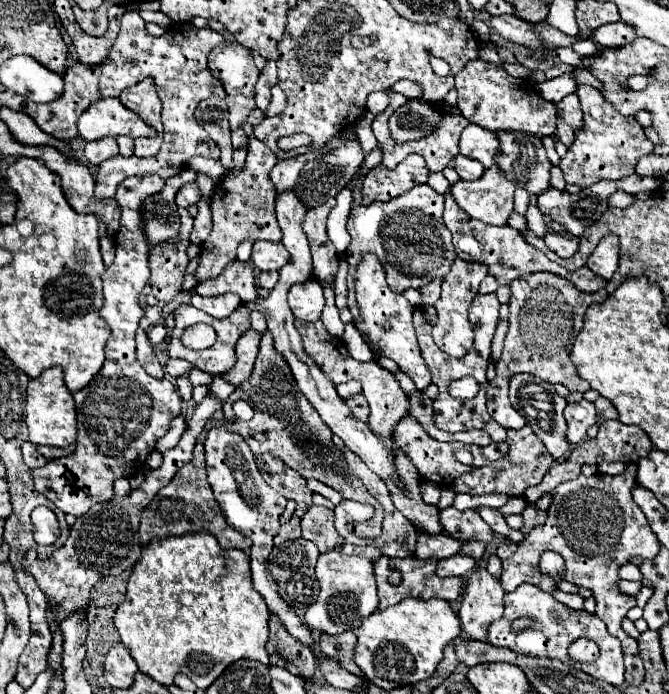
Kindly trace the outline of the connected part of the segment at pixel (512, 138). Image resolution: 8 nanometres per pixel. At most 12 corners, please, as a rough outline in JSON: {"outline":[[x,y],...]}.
{"outline":[[500,132],[496,164],[530,194],[550,188],[540,138]]}

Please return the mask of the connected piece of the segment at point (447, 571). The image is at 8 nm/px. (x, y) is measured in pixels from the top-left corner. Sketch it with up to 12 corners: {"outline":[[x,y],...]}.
{"outline":[[456,554],[440,560],[436,574],[468,576],[476,562],[472,558]]}

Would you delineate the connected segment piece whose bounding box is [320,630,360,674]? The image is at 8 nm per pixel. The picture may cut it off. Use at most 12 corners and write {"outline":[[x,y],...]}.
{"outline":[[354,632],[322,634],[320,648],[326,656],[340,658],[348,672],[360,674],[354,662]]}

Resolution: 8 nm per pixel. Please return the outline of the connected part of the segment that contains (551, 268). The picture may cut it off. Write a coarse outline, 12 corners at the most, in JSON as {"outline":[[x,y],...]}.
{"outline":[[444,194],[456,254],[484,262],[498,284],[532,272],[568,278],[580,292],[606,280],[568,272],[510,226],[470,218]]}

